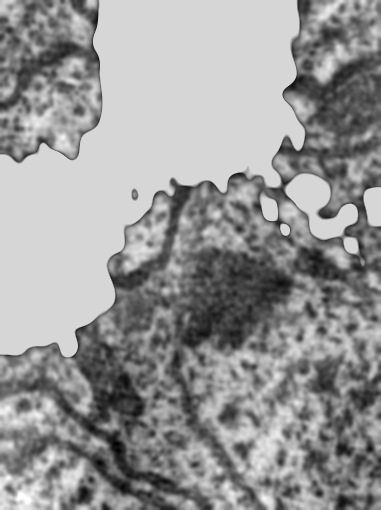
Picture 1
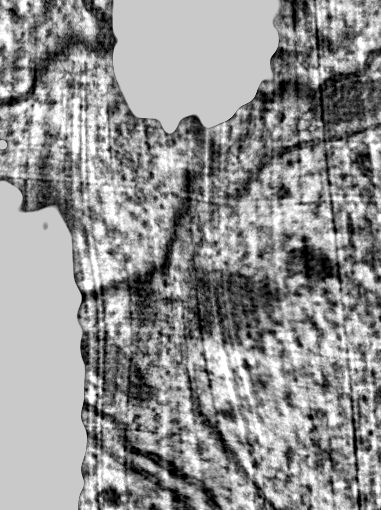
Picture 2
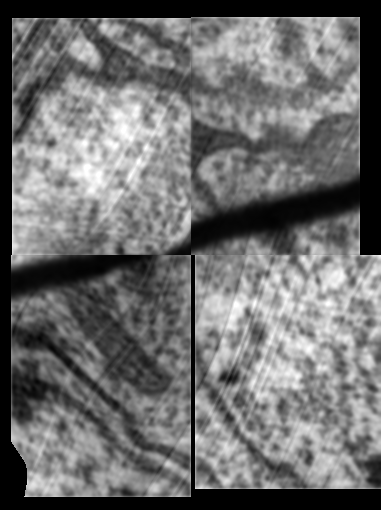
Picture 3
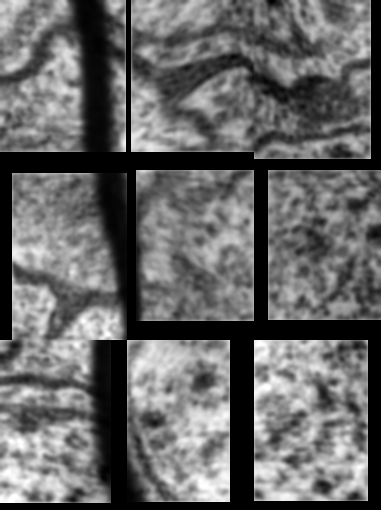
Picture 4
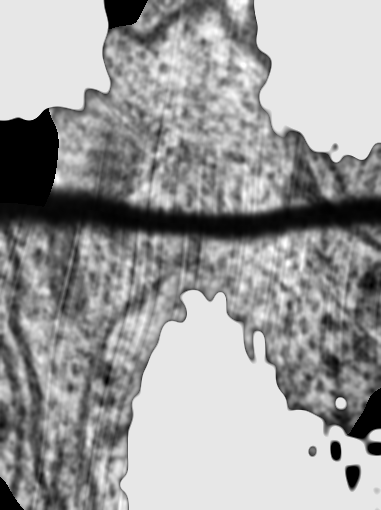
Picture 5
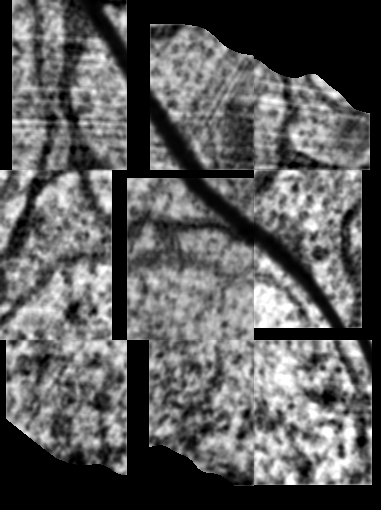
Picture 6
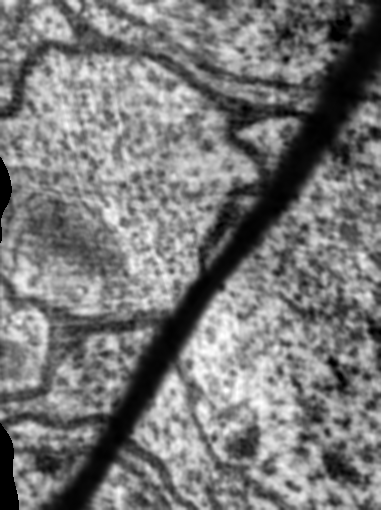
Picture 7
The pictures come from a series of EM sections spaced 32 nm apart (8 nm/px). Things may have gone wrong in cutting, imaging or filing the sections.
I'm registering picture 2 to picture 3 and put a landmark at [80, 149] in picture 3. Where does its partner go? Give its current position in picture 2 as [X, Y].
[73, 108]

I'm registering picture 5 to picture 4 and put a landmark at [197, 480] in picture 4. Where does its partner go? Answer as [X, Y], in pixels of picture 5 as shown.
[101, 456]

